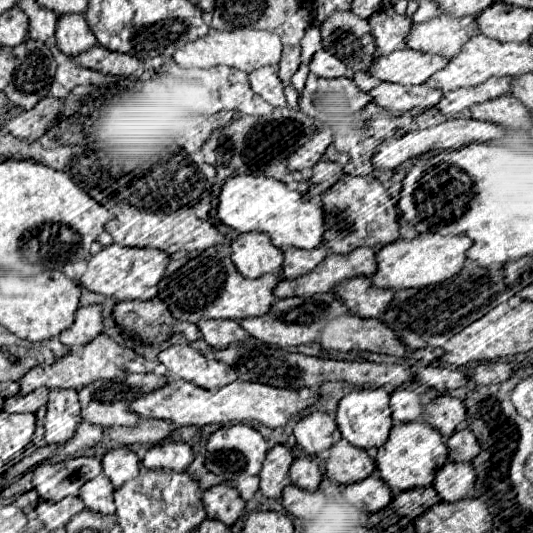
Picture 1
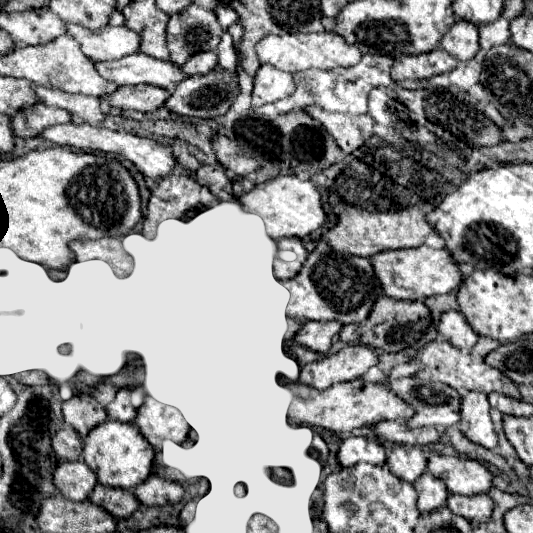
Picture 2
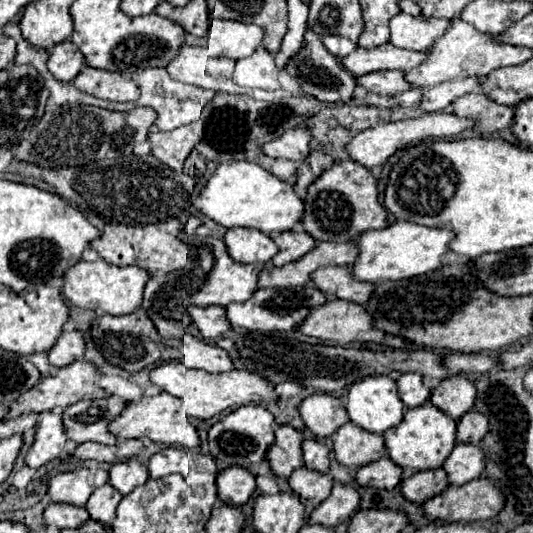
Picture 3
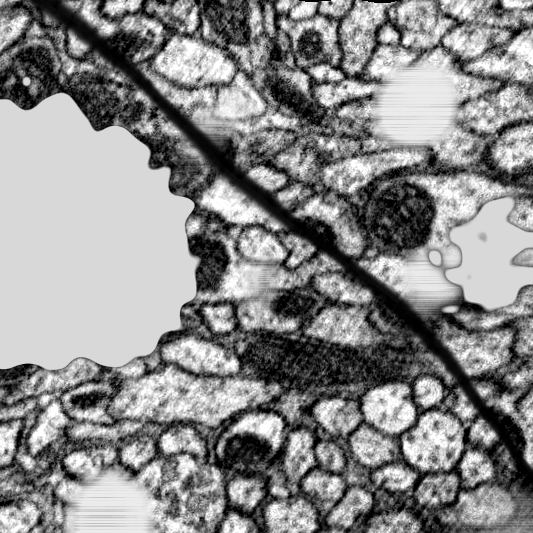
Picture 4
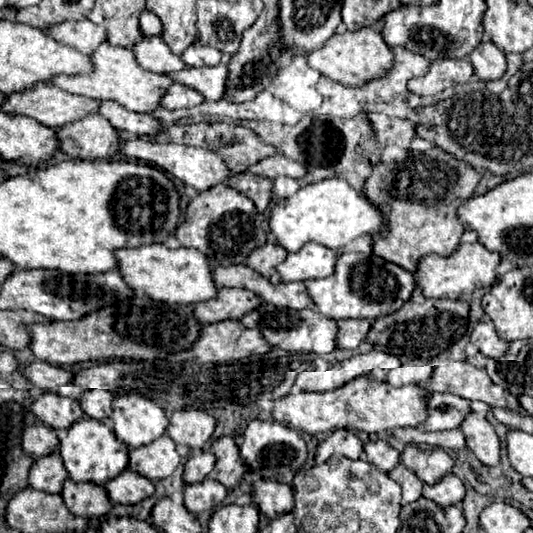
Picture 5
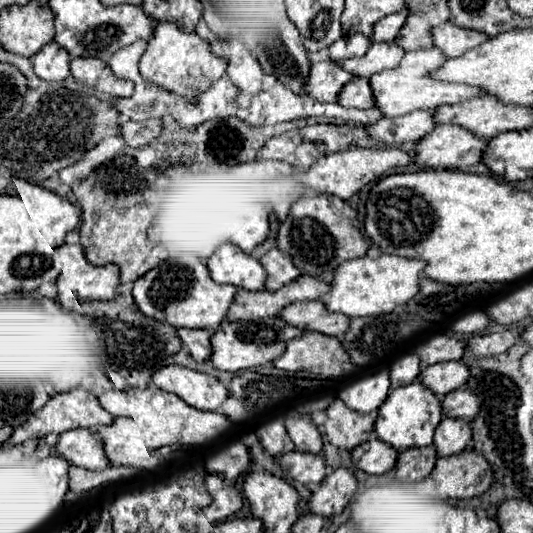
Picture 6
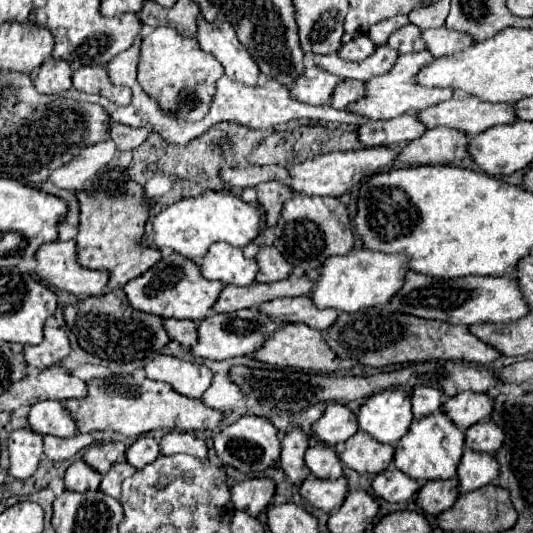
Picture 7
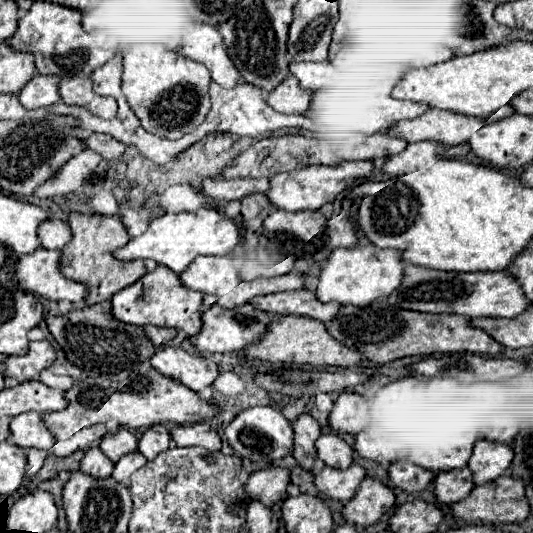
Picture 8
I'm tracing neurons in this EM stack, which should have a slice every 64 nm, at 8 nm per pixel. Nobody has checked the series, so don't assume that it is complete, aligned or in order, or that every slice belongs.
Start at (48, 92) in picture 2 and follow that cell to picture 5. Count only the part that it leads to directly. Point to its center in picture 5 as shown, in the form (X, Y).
(120, 120)

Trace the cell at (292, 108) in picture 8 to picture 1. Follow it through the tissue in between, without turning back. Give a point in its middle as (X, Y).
(410, 67)

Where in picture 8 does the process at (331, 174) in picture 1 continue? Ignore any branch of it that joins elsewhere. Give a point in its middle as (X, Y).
(255, 208)

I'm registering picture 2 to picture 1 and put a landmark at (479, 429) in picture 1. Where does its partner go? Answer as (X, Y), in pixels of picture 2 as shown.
(53, 429)

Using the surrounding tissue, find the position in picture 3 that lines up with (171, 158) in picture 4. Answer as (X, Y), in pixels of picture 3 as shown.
(155, 186)

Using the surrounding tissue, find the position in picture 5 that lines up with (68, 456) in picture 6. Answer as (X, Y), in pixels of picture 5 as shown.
(470, 423)

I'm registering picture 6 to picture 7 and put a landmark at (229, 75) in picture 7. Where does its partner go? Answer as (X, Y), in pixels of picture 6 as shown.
(228, 74)

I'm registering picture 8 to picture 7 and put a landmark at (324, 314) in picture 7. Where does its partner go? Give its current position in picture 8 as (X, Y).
(335, 305)

